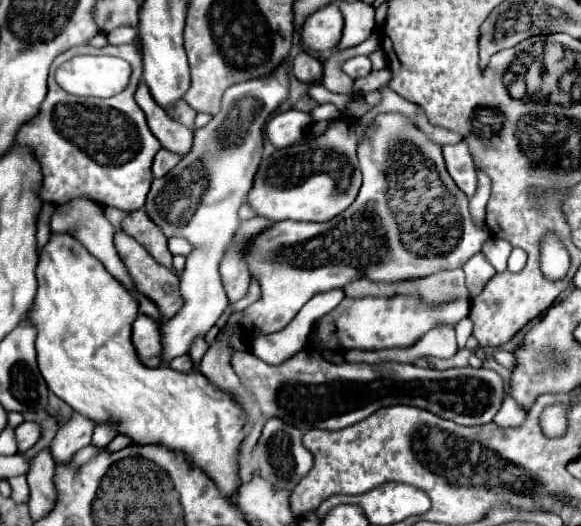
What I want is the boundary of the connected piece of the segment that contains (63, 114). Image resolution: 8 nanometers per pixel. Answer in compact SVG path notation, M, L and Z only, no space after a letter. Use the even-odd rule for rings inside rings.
M136 42L122 46L74 46L62 52L50 66L48 94L40 106L38 116L20 128L16 134L18 144L32 146L42 166L44 184L40 198L44 202L64 204L72 198L86 196L102 206L114 206L134 212L144 206L146 194L152 184L152 160L162 148L160 140L150 132L144 112L134 102L134 92L142 76L142 56ZM78 54L110 54L120 56L132 66L128 90L112 98L80 98L64 92L54 82L56 68Z

